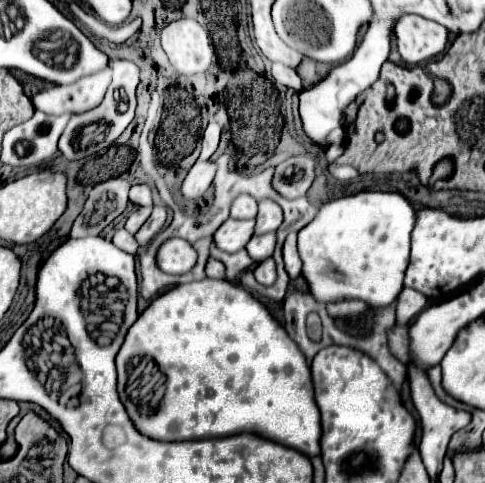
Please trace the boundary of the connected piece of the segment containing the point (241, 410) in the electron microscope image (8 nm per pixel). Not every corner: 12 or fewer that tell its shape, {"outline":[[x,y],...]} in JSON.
{"outline":[[242,286],[158,296],[115,364],[146,438],[310,458],[310,366]]}

